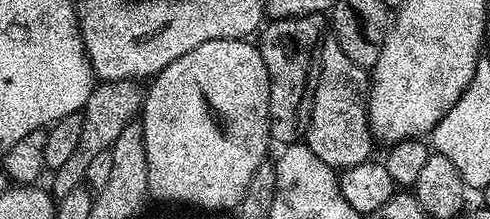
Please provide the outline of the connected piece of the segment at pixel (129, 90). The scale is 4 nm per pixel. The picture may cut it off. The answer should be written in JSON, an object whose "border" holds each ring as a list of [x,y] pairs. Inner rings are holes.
{"border":[[[135,79],[127,80],[108,80],[97,83],[90,94],[90,98],[87,99],[86,106],[81,109],[82,115],[82,133],[78,139],[76,148],[72,155],[68,156],[67,162],[53,171],[52,176],[57,180],[60,180],[60,188],[64,188],[64,184],[68,184],[70,190],[79,187],[88,175],[90,163],[94,158],[103,155],[106,151],[111,149],[113,142],[121,134],[122,130],[126,128],[128,124],[133,123],[139,112],[143,109],[143,89],[139,88],[139,84]]]}

